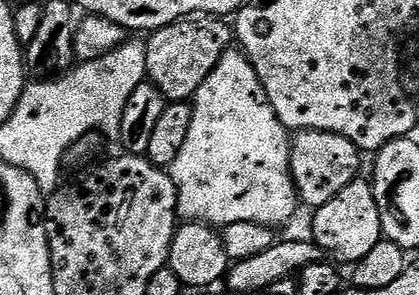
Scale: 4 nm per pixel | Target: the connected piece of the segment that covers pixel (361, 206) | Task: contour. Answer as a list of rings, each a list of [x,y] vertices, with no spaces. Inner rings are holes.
[[[358,177],[346,185],[340,193],[335,193],[327,205],[316,208],[313,215],[312,242],[320,245],[322,252],[338,264],[352,265],[367,257],[370,249],[383,237],[379,205],[375,201],[372,182],[368,178]]]

